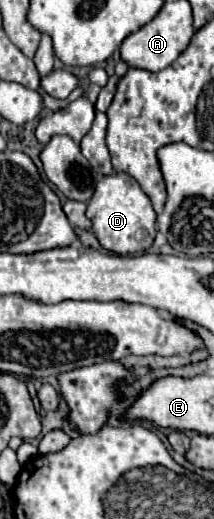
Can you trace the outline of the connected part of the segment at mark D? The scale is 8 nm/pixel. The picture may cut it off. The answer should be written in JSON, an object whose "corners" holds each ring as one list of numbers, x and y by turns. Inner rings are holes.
{"corners":[[109,174,97,182,95,194,87,206,87,218,93,224,91,232,97,236,99,244,115,254,145,252,153,244,157,232,157,214,151,206,149,196,127,174]]}

